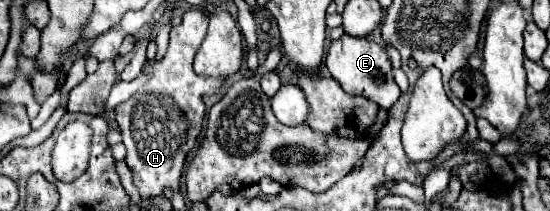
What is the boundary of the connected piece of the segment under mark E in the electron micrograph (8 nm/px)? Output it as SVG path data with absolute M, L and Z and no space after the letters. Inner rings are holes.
M343 36L341 40L331 42L331 48L327 52L325 60L331 76L341 84L341 88L347 94L353 96L363 96L375 102L381 108L391 108L399 100L399 86L393 80L393 66L391 60L385 52L385 46L379 46L377 42L371 42L367 38L353 38L353 36Z

